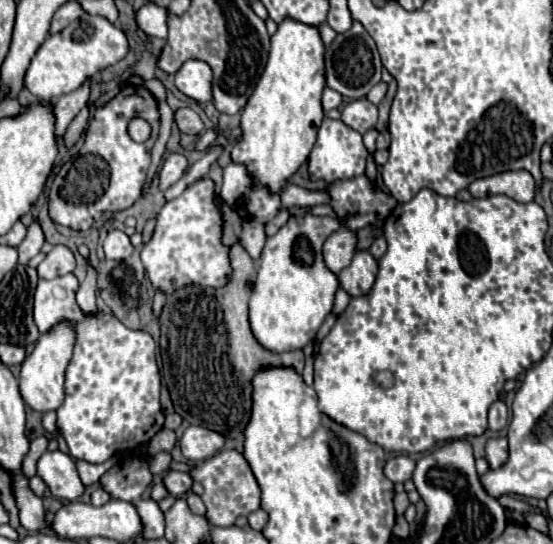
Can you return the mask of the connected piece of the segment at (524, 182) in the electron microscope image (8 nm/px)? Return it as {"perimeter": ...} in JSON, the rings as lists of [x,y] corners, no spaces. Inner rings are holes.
{"perimeter":[[[503,171],[499,175],[475,179],[469,185],[469,193],[473,197],[487,197],[487,195],[507,195],[515,201],[527,203],[535,197],[535,181],[529,171]]]}

